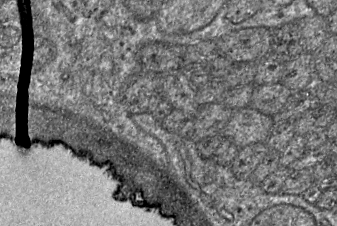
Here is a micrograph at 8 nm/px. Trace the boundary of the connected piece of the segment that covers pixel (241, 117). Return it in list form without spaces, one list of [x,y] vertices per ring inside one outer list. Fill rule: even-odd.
[[[248,106],[234,110],[222,135],[239,148],[244,148],[255,143],[266,143],[274,127],[273,116]]]

